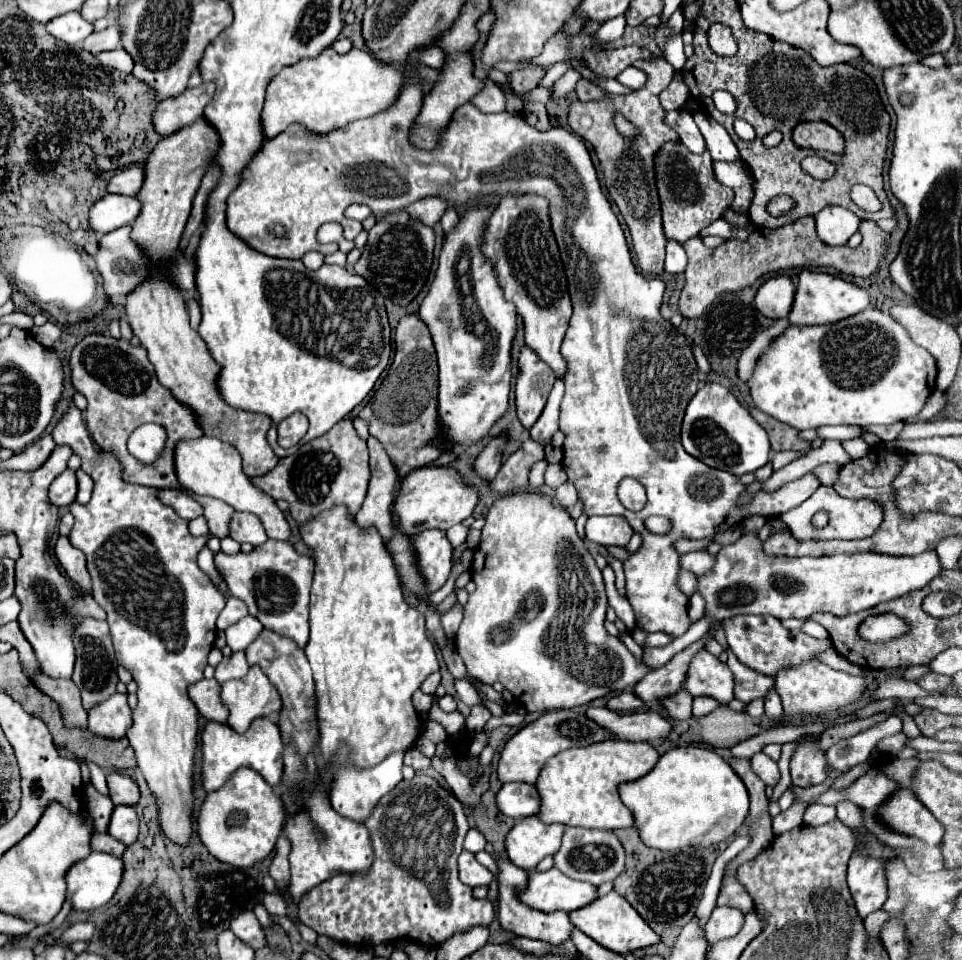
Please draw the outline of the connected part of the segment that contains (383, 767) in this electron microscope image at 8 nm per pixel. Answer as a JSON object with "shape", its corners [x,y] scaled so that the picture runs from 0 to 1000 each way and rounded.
{"shape":[[[353,778],[353,784],[351,784],[351,793],[353,793],[353,799],[349,801],[349,814],[345,814],[345,830],[343,830],[343,836],[347,841],[347,845],[351,845],[356,851],[362,851],[370,857],[378,857],[378,853],[383,853],[383,849],[387,849],[387,841],[391,841],[391,836],[403,828],[403,824],[407,824],[407,820],[412,820],[412,816],[416,816],[420,809],[418,809],[418,791],[420,786],[418,784],[410,784],[405,786],[401,793],[397,793],[395,797],[391,797],[389,801],[383,801],[383,803],[370,803],[362,797],[356,797],[358,791],[362,786],[362,778]]]}

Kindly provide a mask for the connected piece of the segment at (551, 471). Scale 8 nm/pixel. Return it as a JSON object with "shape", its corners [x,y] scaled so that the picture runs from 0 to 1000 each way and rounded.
{"shape":[[[570,483],[565,495],[569,506],[578,509],[585,504],[588,499],[589,495],[583,483]]]}

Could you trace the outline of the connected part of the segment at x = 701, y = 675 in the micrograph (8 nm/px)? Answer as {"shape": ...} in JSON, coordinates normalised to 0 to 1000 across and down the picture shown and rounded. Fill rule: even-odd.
{"shape":[[[734,676],[719,686],[711,716],[719,722],[719,726],[740,726],[748,734],[757,734],[763,728],[761,699]]]}

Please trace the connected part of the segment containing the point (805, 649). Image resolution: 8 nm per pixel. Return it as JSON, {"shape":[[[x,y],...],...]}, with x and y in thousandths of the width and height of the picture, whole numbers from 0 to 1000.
{"shape":[[[767,641],[751,647],[751,653],[755,657],[757,674],[769,686],[769,691],[794,703],[807,703],[819,693],[832,693],[848,686],[852,678],[861,678],[861,674],[865,674],[863,666],[846,666],[832,655],[817,655],[813,653],[811,645],[802,641]]]}

